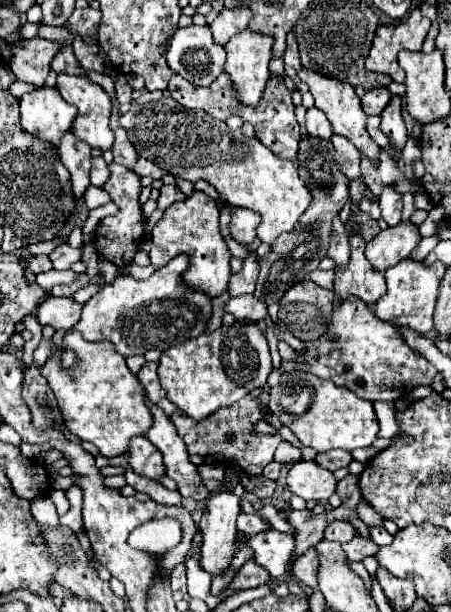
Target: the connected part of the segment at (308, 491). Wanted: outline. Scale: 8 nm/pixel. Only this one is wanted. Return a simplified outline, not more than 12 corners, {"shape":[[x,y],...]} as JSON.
{"shape":[[314,461],[292,465],[288,489],[306,501],[336,493],[332,471]]}

